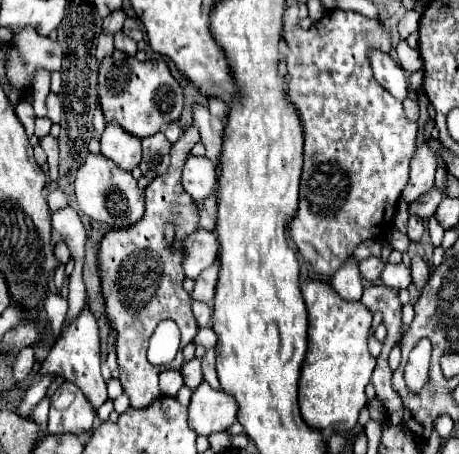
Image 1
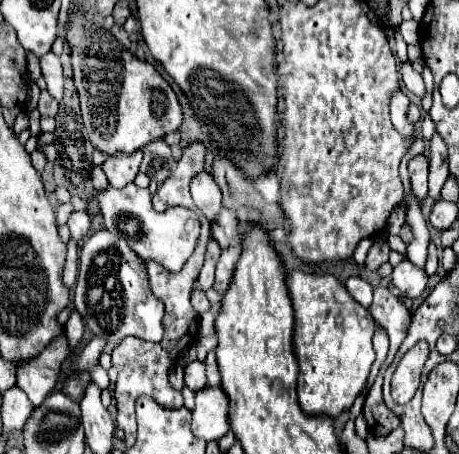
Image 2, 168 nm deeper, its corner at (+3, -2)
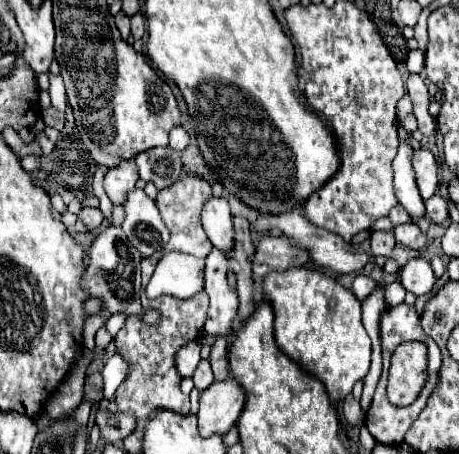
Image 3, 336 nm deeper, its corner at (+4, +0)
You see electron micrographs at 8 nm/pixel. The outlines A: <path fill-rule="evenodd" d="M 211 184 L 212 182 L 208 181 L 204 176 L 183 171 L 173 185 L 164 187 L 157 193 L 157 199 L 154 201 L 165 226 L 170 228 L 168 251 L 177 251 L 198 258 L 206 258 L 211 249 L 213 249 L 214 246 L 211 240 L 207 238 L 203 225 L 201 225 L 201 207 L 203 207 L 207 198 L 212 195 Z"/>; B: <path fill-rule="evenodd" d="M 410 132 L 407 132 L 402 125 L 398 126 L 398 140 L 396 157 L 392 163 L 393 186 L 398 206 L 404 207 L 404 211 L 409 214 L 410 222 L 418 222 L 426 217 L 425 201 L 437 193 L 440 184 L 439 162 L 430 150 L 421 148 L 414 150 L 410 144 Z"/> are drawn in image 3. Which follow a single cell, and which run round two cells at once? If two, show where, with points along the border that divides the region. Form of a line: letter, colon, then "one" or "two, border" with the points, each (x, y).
A: one
B: two, border (414, 150), (411, 157), (411, 165), (415, 186), (424, 201)

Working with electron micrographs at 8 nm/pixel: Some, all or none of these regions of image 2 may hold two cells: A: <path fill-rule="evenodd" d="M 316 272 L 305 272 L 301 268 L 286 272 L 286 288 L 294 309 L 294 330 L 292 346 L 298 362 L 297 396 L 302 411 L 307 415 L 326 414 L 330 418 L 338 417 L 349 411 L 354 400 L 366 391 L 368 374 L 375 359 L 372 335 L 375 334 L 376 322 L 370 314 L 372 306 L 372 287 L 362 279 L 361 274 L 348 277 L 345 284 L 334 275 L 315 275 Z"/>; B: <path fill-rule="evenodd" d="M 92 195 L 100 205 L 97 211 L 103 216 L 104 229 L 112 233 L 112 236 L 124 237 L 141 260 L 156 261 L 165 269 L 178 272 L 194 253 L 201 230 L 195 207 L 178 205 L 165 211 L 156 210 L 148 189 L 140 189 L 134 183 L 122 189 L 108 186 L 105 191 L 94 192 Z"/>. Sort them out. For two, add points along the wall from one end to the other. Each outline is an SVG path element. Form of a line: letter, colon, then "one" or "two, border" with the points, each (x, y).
A: two, border (345, 284), (346, 290), (368, 309)
B: one

